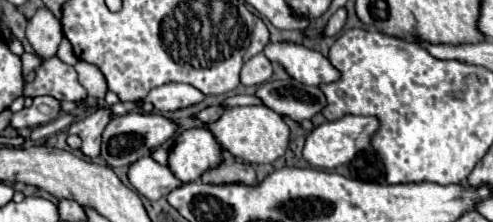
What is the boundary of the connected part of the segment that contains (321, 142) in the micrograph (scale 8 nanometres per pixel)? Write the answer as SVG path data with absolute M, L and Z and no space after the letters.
M348 115L344 119L324 123L324 125L316 127L308 135L308 139L304 143L304 149L302 149L302 157L312 167L318 167L318 169L334 169L334 167L346 165L360 151L364 151L370 145L370 137L374 135L376 129L378 129L378 121L374 117L354 117L354 115Z

